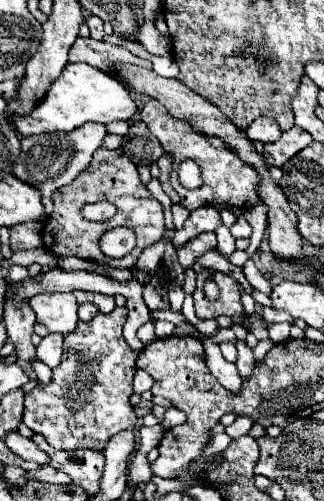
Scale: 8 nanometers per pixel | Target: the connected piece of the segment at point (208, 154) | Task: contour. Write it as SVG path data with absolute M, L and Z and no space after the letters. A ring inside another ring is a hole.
M154 99L146 101L140 117L150 127L150 131L158 137L158 141L164 147L164 151L174 159L172 175L170 175L170 185L180 195L180 205L182 207L186 207L188 211L196 211L198 207L222 201L222 203L228 203L230 207L248 209L248 207L254 207L254 205L262 203L262 197L258 197L260 177L256 175L256 169L252 165L240 161L240 157L236 153L232 153L232 149L228 149L228 145L224 145L224 141L220 141L218 137L208 137L208 135L204 135L200 131L194 131L188 121L174 119L164 109L164 105L160 105ZM186 159L192 159L200 167L202 185L198 189L186 189L178 181L178 165L182 161L186 161Z

